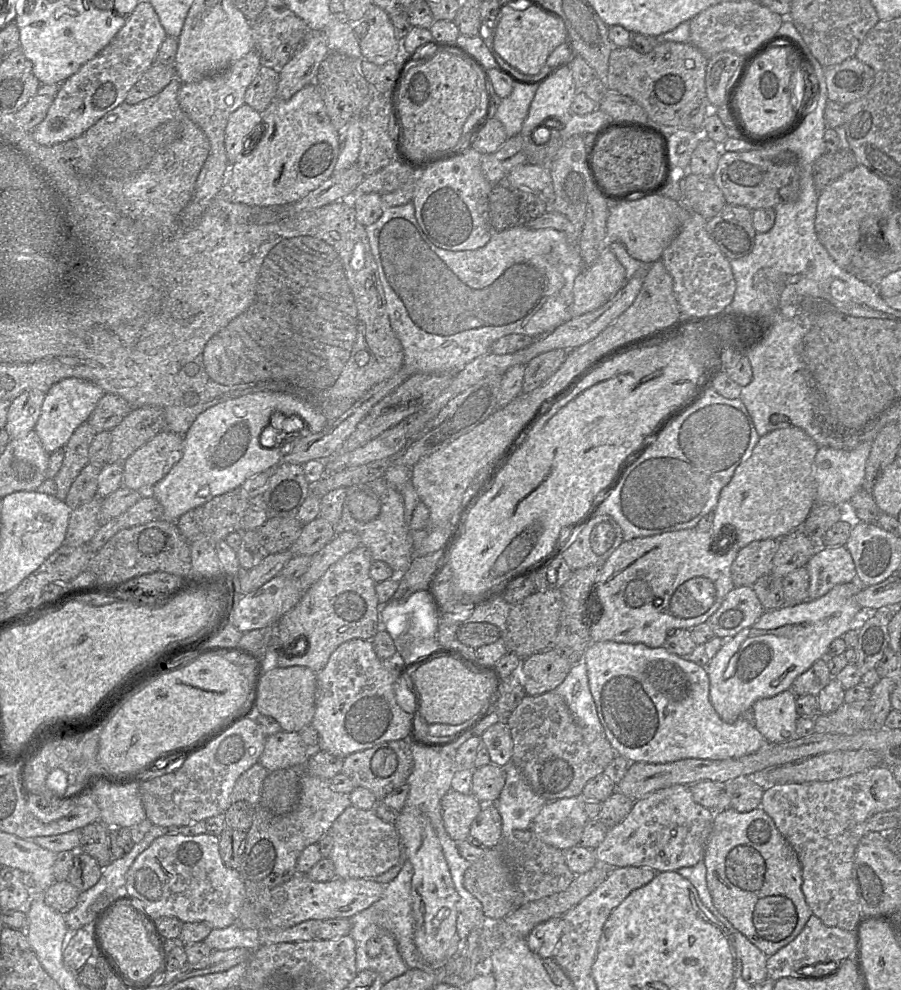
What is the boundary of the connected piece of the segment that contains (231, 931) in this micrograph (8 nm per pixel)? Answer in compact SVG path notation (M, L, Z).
M235 923L226 928L213 928L203 942L213 951L247 948L255 952L261 946L261 932Z

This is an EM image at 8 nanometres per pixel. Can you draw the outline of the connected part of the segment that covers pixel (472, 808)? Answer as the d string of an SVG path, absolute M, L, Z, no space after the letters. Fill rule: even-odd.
M450 789L441 800L441 814L446 832L456 843L470 837L470 827L483 804L472 794Z

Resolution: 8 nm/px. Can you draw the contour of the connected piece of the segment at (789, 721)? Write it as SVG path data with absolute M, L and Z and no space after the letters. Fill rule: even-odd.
M791 689L771 698L759 699L751 709L755 728L769 743L786 743L797 738L797 696Z

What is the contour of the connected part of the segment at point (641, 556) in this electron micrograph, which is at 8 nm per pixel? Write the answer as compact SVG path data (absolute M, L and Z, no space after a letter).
M687 528L623 541L601 566L599 580L593 589L601 601L603 613L600 618L590 623L591 642L614 641L627 644L644 644L650 648L658 648L664 645L671 630L691 630L693 627L705 623L708 618L717 611L726 595L734 588L731 577L731 566L738 552L741 550L736 545L726 545L726 539L714 545L713 541L717 537L718 536L713 537L711 531L700 531L696 528Z

